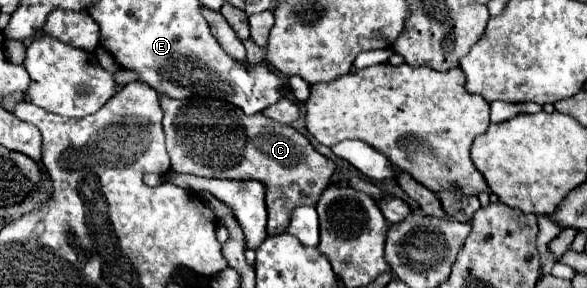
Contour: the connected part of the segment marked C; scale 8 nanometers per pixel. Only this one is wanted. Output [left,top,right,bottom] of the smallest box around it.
[159,94,333,234]

